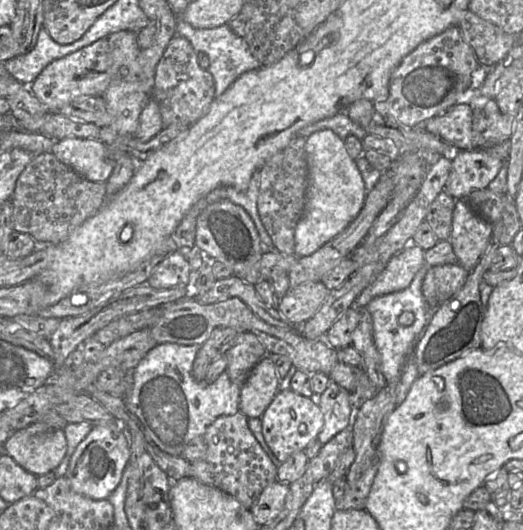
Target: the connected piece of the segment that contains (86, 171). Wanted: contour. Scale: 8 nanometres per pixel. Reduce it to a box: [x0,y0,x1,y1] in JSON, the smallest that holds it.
[51,138,114,182]

